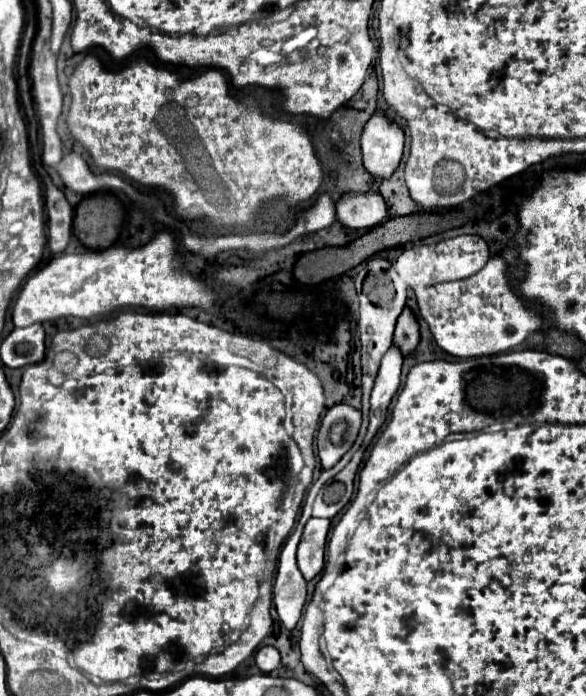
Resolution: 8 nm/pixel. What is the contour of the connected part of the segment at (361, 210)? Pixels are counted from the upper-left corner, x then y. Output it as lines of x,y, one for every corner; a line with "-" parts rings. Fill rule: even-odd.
348,193
338,201
336,217
348,229
370,229
386,219
386,203
380,193

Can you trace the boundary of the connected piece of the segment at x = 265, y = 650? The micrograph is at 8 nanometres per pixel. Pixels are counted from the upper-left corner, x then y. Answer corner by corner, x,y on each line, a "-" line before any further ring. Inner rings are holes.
262,647
256,653
256,665
260,667
260,671
270,673
280,665
280,653
274,647

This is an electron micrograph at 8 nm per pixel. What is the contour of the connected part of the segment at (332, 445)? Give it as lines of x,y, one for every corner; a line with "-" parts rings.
334,405
326,411
318,431
318,457
324,469
334,467
352,447
360,429
360,411
350,405

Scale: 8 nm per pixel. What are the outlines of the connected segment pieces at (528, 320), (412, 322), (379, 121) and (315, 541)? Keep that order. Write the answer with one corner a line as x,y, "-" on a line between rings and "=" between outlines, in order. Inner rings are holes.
492,257
482,271
468,279
418,289
416,301
438,347
462,359
504,353
540,327
540,317
524,307
526,303
510,289
502,257
=
404,309
402,315
398,317
396,323
396,331
394,331
394,347
400,349
402,357
410,355
420,341
420,333
418,333
418,321
414,317
414,313
410,309
=
378,109
366,123
362,133
362,163
364,169
376,179
390,179
400,165
404,147
404,131
390,123
=
310,519
304,527
302,541
298,545
298,569
304,579
314,579
324,567
324,547
328,535
328,519

